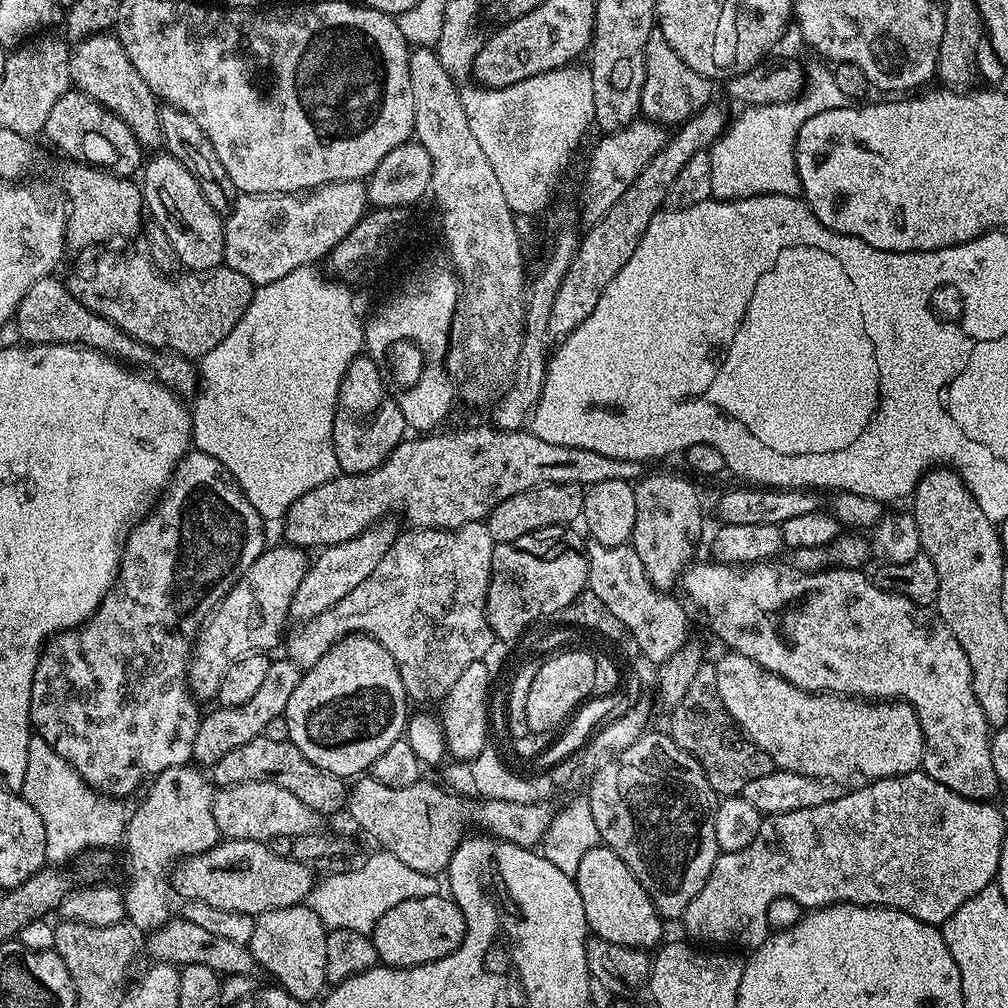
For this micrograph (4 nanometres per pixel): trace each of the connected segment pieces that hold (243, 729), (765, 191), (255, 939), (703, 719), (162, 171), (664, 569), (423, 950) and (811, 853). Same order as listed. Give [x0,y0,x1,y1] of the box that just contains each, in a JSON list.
[[192,659,302,766],[710,67,846,200],[246,904,328,1002],[672,662,774,797],[142,154,224,274],[630,476,704,594],[370,894,466,968],[682,770,1006,950]]

